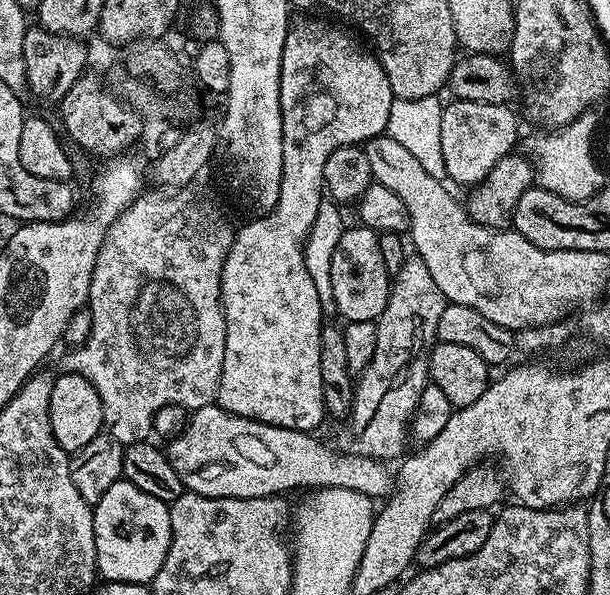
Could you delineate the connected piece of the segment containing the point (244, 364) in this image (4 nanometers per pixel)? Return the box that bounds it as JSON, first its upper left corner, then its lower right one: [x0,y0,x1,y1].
[216,16,396,433]

